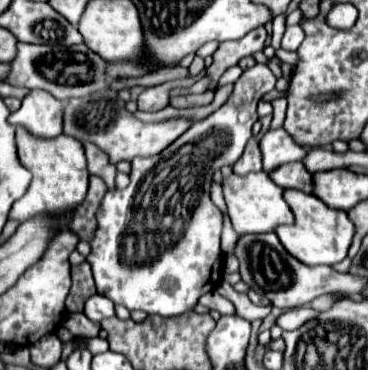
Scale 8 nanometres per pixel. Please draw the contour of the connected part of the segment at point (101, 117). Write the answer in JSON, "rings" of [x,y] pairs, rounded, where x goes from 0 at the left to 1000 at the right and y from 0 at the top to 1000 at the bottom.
{"rings":[[[299,238],[228,265],[196,265],[179,276],[179,292],[174,292],[174,362],[201,368],[207,378],[255,384],[272,405],[283,405],[299,422],[304,443],[326,432],[353,438],[364,422],[424,422],[457,389],[467,389],[489,362],[500,362],[516,341],[522,341],[522,324],[511,319],[462,319],[418,335],[370,324],[337,292],[337,276],[321,270],[321,254]]]}

